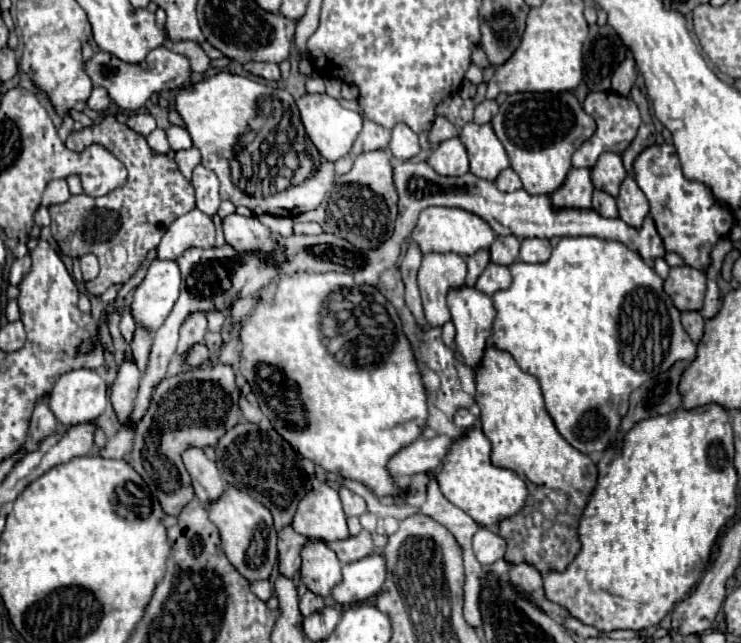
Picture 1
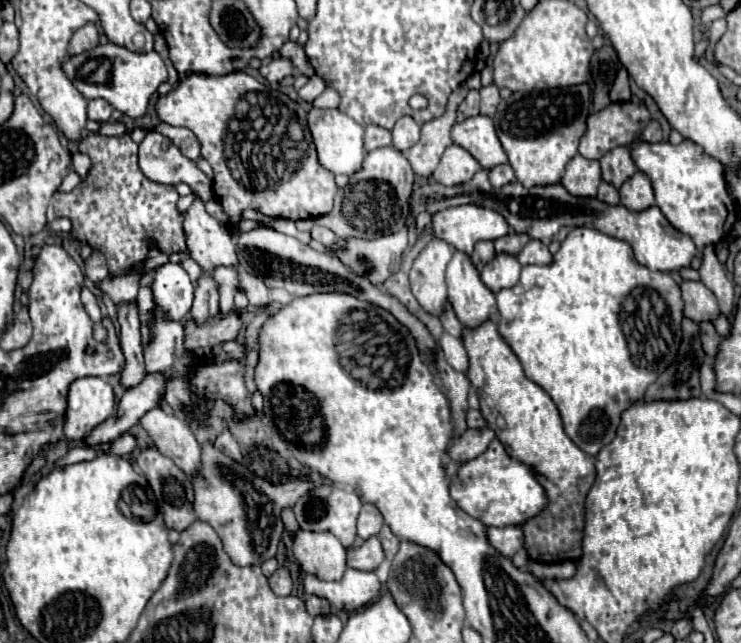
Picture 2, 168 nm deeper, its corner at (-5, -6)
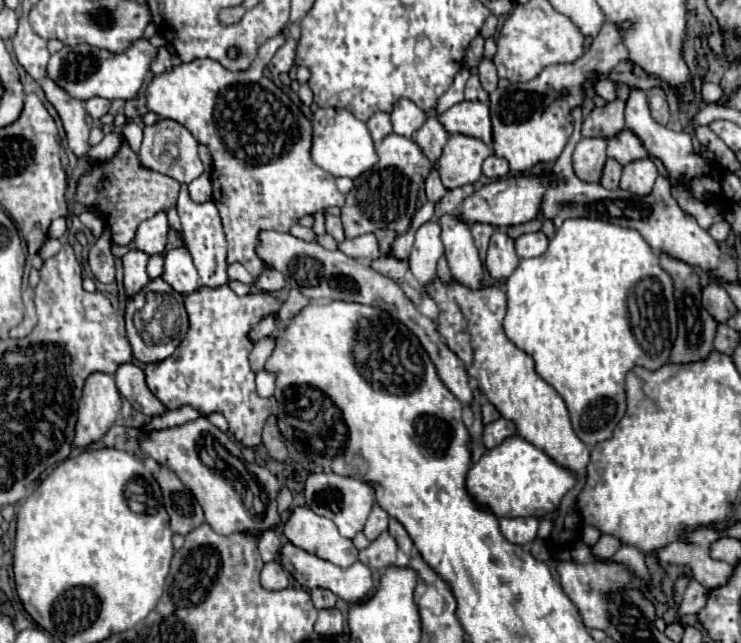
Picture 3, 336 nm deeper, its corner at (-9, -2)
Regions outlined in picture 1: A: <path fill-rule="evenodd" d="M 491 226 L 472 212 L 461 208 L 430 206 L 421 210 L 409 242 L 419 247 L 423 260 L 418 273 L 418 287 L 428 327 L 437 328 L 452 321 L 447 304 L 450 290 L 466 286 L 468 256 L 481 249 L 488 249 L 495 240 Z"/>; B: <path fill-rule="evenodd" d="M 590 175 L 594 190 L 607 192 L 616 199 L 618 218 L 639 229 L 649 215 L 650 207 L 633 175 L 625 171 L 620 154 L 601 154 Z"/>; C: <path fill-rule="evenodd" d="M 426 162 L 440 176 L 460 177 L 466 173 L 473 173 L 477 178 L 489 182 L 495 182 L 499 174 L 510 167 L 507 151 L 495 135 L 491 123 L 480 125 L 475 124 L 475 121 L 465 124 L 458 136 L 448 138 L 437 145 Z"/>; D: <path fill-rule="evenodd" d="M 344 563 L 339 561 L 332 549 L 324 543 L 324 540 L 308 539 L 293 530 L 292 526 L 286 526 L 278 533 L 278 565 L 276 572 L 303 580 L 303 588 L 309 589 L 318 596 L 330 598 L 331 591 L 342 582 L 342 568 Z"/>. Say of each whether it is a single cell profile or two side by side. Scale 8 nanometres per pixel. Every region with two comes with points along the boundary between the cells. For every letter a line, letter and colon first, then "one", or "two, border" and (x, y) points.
A: two, border (423, 255), (426, 252), (455, 252), (465, 259)
B: two, border (628, 175), (620, 184), (616, 199)
C: two, border (458, 136), (466, 149), (469, 172)
D: two, border (307, 538), (300, 552), (301, 563), (298, 575)

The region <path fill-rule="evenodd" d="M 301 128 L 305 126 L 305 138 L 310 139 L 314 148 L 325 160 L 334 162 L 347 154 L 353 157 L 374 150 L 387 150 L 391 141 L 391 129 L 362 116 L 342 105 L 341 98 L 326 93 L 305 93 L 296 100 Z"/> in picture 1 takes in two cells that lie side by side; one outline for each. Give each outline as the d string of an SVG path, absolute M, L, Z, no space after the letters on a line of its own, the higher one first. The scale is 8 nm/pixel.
M305 93L296 100L296 106L299 109L301 128L305 126L307 132L304 136L310 139L322 158L335 163L338 158L350 154L351 147L362 130L362 114L344 107L341 98L326 93Z
M362 117L362 130L358 134L350 153L353 157L374 150L387 150L391 141L391 129L387 129L367 117Z

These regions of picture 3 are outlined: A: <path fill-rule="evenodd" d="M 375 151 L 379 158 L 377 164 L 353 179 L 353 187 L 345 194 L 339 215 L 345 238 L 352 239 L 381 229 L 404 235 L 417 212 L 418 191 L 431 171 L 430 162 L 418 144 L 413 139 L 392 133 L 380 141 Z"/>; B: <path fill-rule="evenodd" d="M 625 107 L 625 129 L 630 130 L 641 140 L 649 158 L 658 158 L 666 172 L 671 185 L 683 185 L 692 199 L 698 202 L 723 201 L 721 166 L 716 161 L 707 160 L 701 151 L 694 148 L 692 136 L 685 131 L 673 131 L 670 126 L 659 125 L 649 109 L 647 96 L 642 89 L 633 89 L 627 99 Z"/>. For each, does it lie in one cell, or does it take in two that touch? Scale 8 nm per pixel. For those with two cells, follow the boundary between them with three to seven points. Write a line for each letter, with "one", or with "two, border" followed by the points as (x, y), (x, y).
A: one
B: one

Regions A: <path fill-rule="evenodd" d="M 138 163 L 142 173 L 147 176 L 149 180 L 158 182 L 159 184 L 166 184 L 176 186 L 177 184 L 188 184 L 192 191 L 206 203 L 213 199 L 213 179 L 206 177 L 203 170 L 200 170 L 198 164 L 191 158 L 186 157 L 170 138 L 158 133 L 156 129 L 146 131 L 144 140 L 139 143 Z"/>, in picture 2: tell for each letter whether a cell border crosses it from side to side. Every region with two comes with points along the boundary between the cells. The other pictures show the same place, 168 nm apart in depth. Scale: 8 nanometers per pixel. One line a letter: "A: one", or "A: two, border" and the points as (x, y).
A: one

